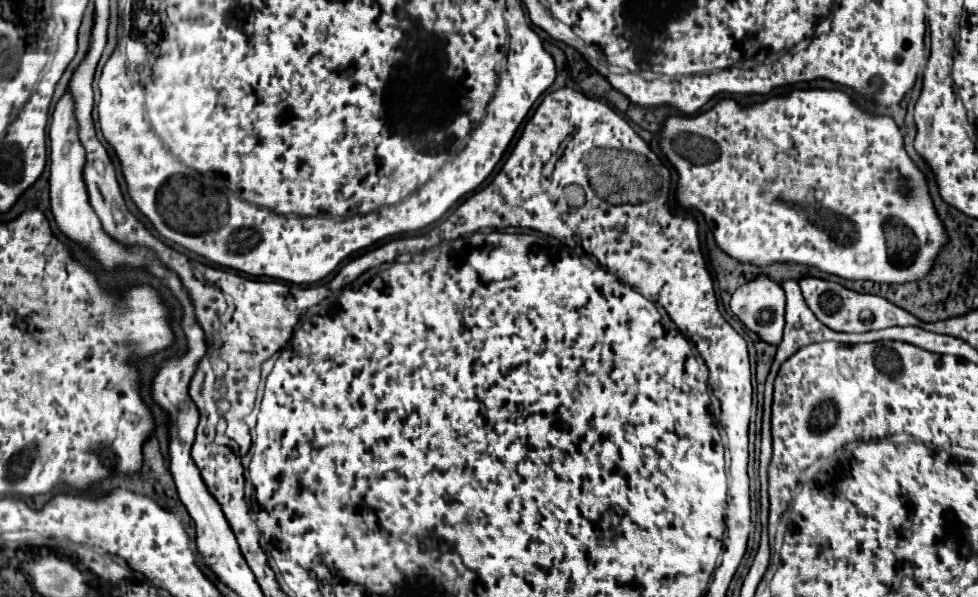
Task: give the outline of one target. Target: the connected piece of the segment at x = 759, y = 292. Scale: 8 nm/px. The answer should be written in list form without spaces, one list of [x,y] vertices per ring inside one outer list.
[[[756,278],[734,292],[730,310],[766,344],[778,346],[784,330],[784,290],[770,278]]]

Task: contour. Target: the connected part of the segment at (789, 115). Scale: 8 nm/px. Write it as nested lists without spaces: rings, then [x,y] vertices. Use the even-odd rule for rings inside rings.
[[[794,88],[786,96],[776,96],[772,100],[754,102],[740,106],[736,100],[722,98],[716,102],[714,108],[700,112],[694,118],[682,118],[682,116],[668,116],[662,122],[660,134],[658,134],[658,146],[666,160],[674,166],[678,172],[678,186],[676,186],[676,204],[680,208],[694,208],[698,210],[706,224],[712,230],[714,222],[714,242],[718,248],[732,258],[736,258],[740,264],[754,264],[754,266],[770,266],[774,262],[792,262],[792,264],[804,264],[814,266],[822,272],[836,274],[846,280],[872,280],[880,284],[904,284],[904,282],[920,282],[924,280],[938,254],[944,250],[944,246],[950,242],[948,232],[944,228],[944,222],[936,214],[934,202],[928,192],[926,176],[922,170],[910,160],[908,152],[904,150],[904,138],[900,128],[894,124],[890,116],[874,116],[868,110],[860,108],[848,94],[842,90],[820,90],[820,88]],[[796,146],[798,160],[788,158],[784,154],[786,148]]]

